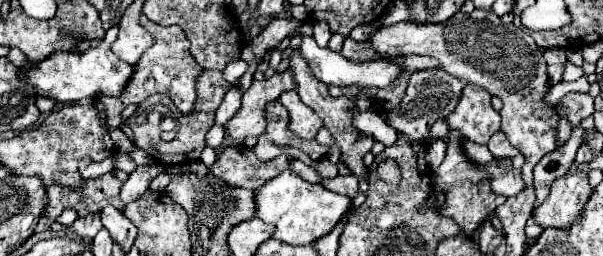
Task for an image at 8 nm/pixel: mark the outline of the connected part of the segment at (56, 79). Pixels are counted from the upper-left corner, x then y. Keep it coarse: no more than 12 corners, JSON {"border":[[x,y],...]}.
{"border":[[106,31],[100,47],[52,53],[18,69],[42,97],[72,103],[120,95],[134,67]]}

